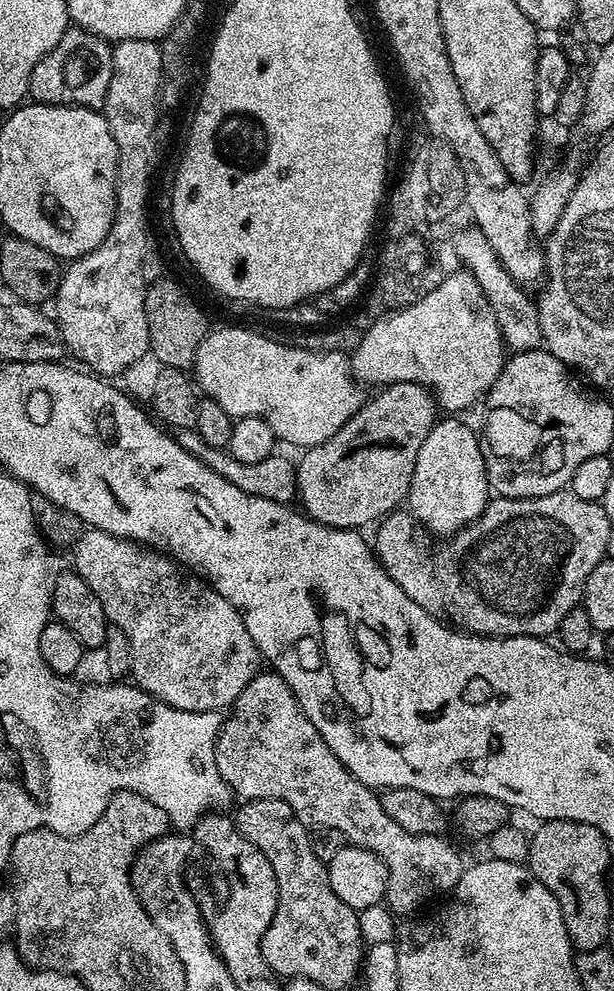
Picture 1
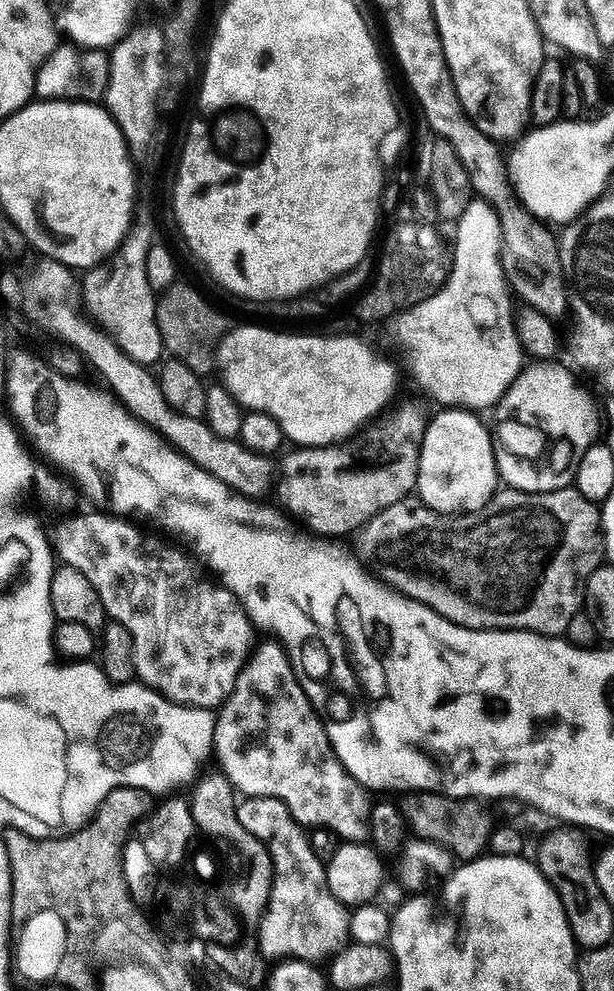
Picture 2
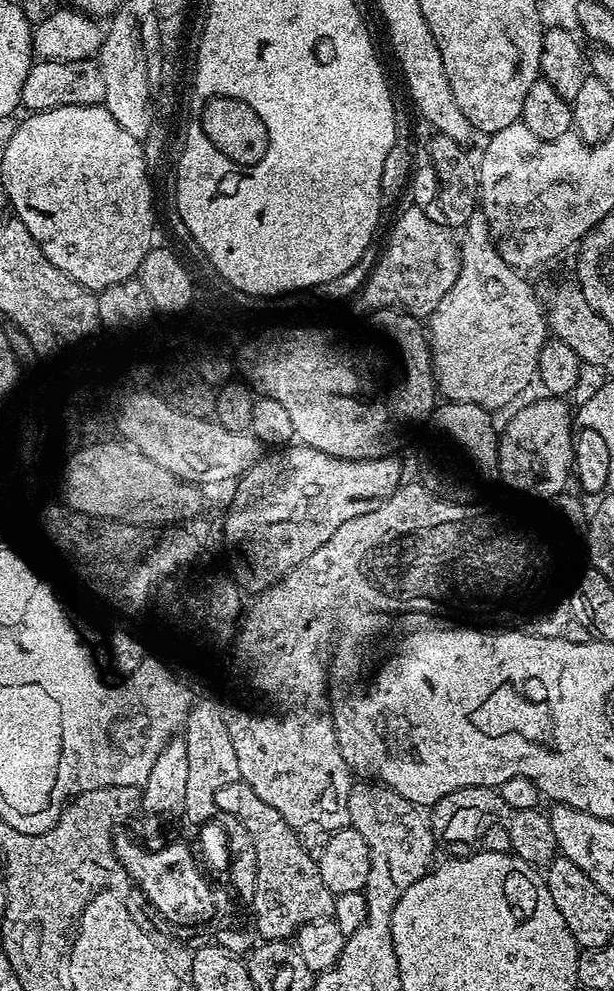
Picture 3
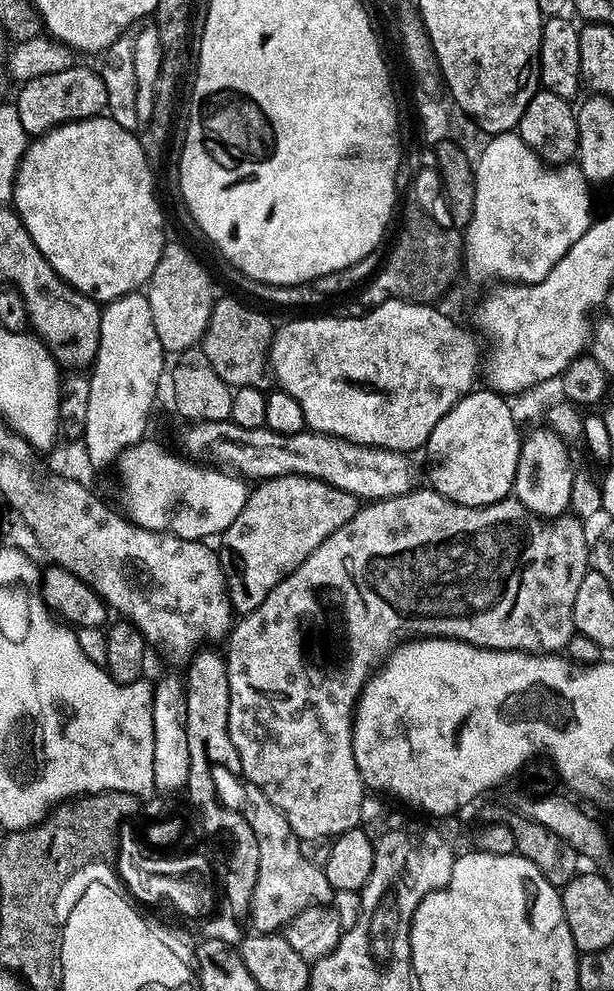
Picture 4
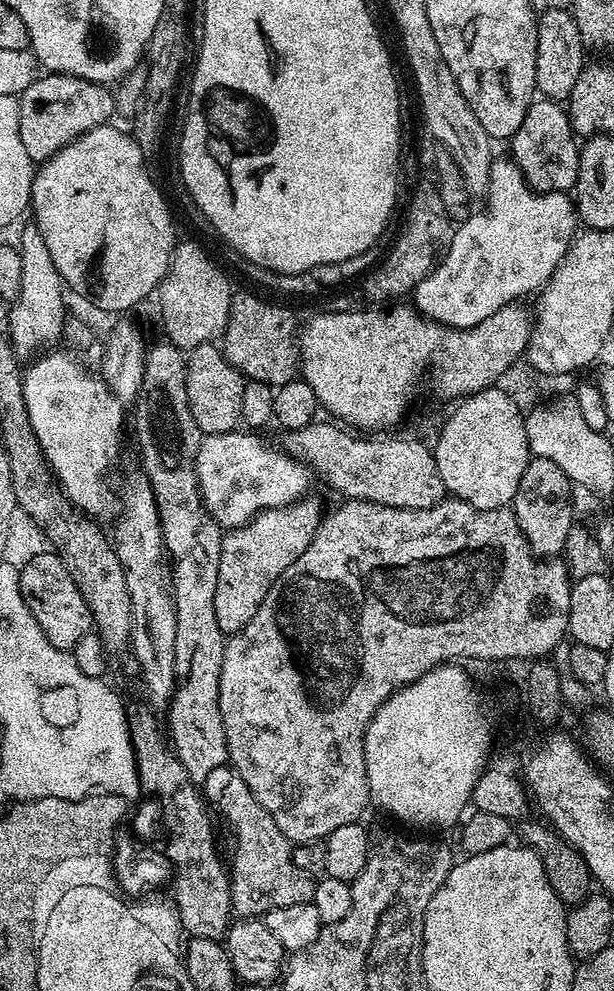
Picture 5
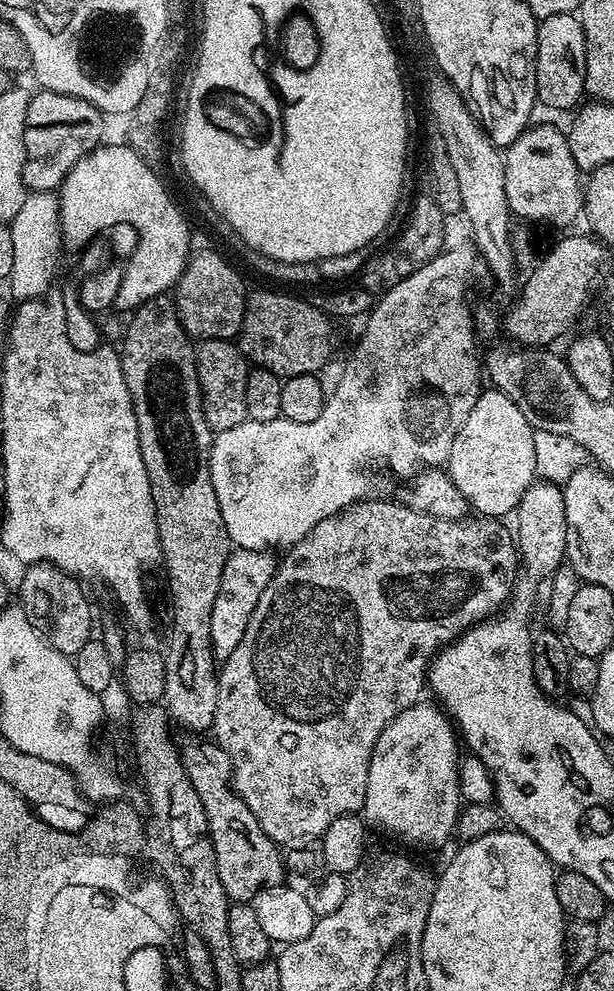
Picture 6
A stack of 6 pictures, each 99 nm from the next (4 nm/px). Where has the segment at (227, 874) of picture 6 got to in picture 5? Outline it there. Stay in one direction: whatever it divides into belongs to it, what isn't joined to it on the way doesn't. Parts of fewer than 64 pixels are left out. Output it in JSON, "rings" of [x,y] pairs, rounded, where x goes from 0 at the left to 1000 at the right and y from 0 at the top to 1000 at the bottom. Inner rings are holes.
{"rings":[[[386,786],[365,799],[358,811],[365,814],[365,827],[378,839],[378,872],[375,868],[375,887],[378,890],[378,918],[391,926],[428,926],[436,920],[456,915],[505,912],[515,901],[516,889],[492,878],[485,878],[476,869],[477,853],[453,838],[453,829],[414,805],[401,789]]]}

